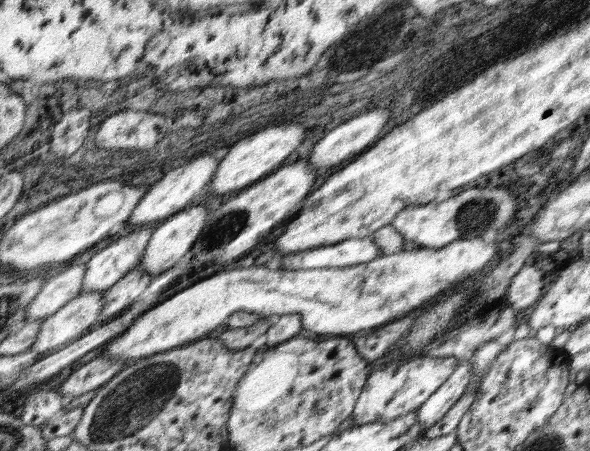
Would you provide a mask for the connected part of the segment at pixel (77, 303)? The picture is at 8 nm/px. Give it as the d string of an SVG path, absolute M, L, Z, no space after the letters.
M104 291L79 293L64 304L55 314L44 318L30 350L42 354L42 358L75 342L97 326L98 314L104 303Z

